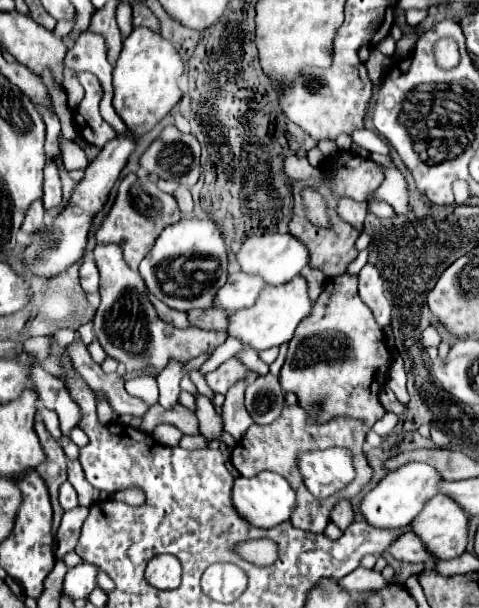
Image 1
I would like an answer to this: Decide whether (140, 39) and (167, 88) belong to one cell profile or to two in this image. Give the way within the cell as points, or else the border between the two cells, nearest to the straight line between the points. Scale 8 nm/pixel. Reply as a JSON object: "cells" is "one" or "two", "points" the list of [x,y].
{"cells":"one","points":[[162,60]]}

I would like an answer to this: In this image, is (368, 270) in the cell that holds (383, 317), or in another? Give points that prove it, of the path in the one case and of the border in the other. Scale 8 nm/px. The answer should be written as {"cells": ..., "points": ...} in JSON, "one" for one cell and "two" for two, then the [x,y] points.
{"cells":"one","points":[[376,293]]}

